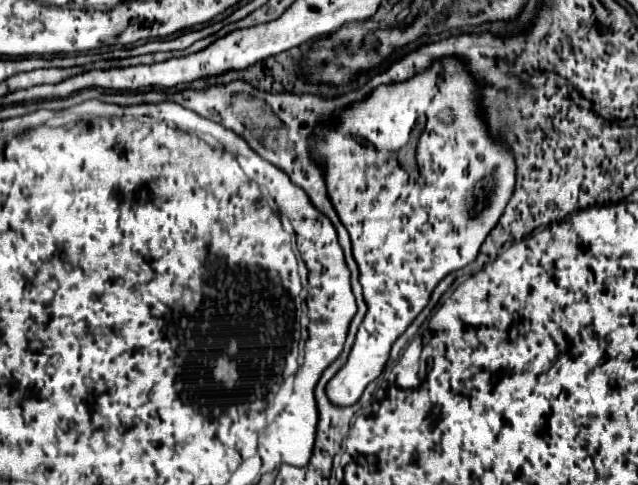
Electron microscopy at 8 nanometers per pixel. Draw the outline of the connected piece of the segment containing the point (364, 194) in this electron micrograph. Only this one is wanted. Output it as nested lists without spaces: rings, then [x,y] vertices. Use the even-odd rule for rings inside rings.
[[[445,58],[445,60],[435,62],[431,68],[419,72],[417,76],[413,76],[411,80],[407,80],[407,82],[403,82],[403,84],[379,86],[379,88],[377,88],[369,98],[365,98],[363,102],[357,102],[357,104],[349,106],[349,108],[341,114],[341,118],[339,118],[337,124],[333,124],[333,126],[319,126],[317,132],[309,138],[311,150],[317,150],[317,152],[313,152],[313,156],[317,156],[317,160],[323,160],[323,162],[325,162],[327,192],[329,192],[329,198],[331,198],[331,202],[333,202],[333,206],[335,206],[335,210],[337,210],[341,222],[343,222],[343,226],[347,228],[347,232],[349,232],[349,236],[351,236],[353,256],[355,256],[355,262],[357,262],[357,266],[359,266],[359,282],[361,282],[361,286],[363,286],[363,296],[365,296],[365,302],[367,302],[367,314],[365,314],[365,318],[363,318],[363,322],[361,322],[361,326],[359,326],[359,330],[357,330],[357,338],[355,338],[355,344],[353,344],[353,348],[351,348],[351,352],[349,352],[349,358],[347,358],[345,366],[343,366],[343,368],[333,376],[333,380],[327,384],[327,396],[329,396],[329,400],[331,400],[333,404],[337,404],[337,406],[351,406],[351,404],[355,404],[355,402],[361,398],[361,394],[363,394],[363,390],[367,388],[367,384],[373,382],[373,380],[383,372],[383,366],[385,366],[385,362],[387,362],[387,358],[389,358],[389,350],[391,350],[393,342],[407,330],[407,326],[415,320],[415,316],[427,306],[429,296],[431,296],[433,288],[437,286],[437,282],[439,282],[441,278],[445,278],[447,274],[451,274],[451,272],[455,272],[455,270],[467,266],[469,262],[473,262],[473,260],[477,258],[483,240],[485,240],[487,234],[493,230],[493,226],[499,222],[499,218],[501,218],[501,214],[503,214],[507,202],[509,202],[509,198],[511,198],[511,194],[513,194],[513,186],[515,186],[515,164],[513,164],[513,156],[511,156],[507,144],[503,144],[501,140],[493,140],[493,138],[489,136],[487,126],[485,126],[485,122],[483,122],[479,110],[475,110],[475,106],[477,106],[477,104],[475,104],[475,86],[473,86],[471,74],[469,74],[469,72],[465,70],[465,66],[463,66],[461,62],[457,62],[455,58]],[[445,108],[451,112],[451,122],[443,122],[443,120],[441,120],[441,114],[445,112]],[[467,136],[471,138],[471,140],[469,140],[469,150],[467,150],[467,144],[465,144],[465,140],[463,140],[463,138],[467,138]],[[407,146],[413,146],[413,150],[415,150],[415,154],[413,154],[413,156],[415,156],[415,166],[411,166],[411,168],[409,168],[409,166],[403,166],[403,164],[399,162],[399,158],[393,156],[395,152],[399,152],[399,150],[403,150],[403,148],[407,148]],[[479,184],[481,184],[481,188],[487,188],[487,198],[489,198],[489,202],[485,202],[483,206],[477,206],[477,202],[475,202],[475,186],[479,186]]]

